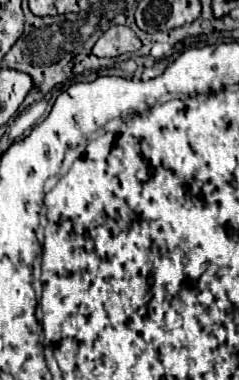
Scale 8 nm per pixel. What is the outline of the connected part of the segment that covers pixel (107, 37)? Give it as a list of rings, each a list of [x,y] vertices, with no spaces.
[[[129,26],[109,28],[93,46],[93,54],[99,58],[115,58],[125,52],[135,52],[141,48],[141,40]]]

